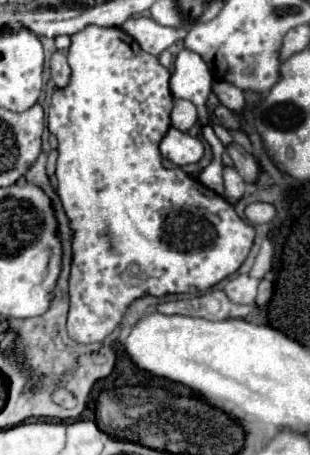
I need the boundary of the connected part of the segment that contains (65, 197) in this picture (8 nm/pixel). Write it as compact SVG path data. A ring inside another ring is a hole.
M90 26L84 28L82 32L72 36L72 44L68 48L68 64L72 68L72 78L70 84L62 90L56 90L52 100L50 100L50 110L48 110L48 130L58 138L58 162L56 162L56 194L60 196L60 202L64 206L66 218L70 220L70 228L74 232L72 236L72 266L70 266L70 280L68 280L68 294L70 294L70 312L68 312L68 336L74 342L80 344L92 344L92 342L102 342L106 336L110 336L122 322L128 306L142 298L142 296L168 296L168 294L194 294L194 292L204 292L236 272L240 264L246 260L250 246L254 242L254 228L240 220L234 206L222 198L216 196L210 188L206 188L202 182L190 178L181 167L164 168L162 158L158 152L158 142L170 128L170 110L174 106L174 96L170 92L168 80L170 80L170 70L160 66L156 56L150 56L144 52L132 36L122 32L120 28L100 28L100 26Z

